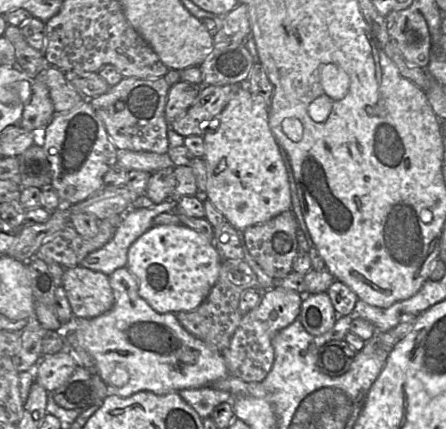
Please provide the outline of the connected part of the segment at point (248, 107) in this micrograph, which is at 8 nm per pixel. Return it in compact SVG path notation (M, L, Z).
M241 85L239 91L220 113L217 128L207 131L202 137L204 141L202 158L207 170L207 199L234 228L243 232L249 226L266 222L292 209L286 167L269 127L269 106L251 93L246 85Z

